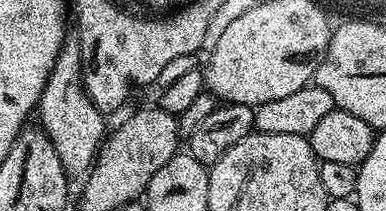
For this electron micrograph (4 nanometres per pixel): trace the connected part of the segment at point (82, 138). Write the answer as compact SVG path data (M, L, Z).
M66 41L60 46L60 52L54 61L54 69L50 69L48 80L42 89L42 97L38 104L39 115L39 126L50 137L54 149L58 152L58 161L62 161L64 172L70 177L76 177L91 171L96 155L106 138L106 115L96 108L94 101L90 101L84 88L79 43Z

